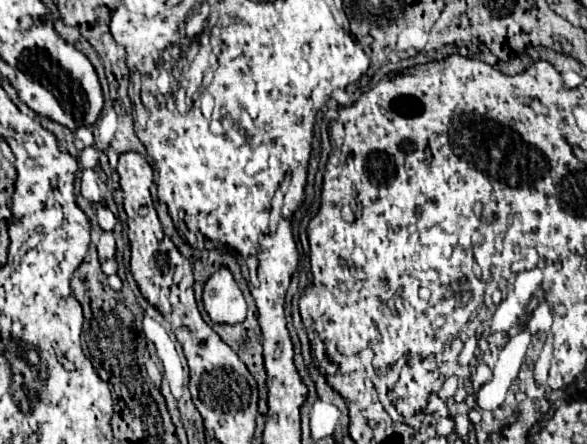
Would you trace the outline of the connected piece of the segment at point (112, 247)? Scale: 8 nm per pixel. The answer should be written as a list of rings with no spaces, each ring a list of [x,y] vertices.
[[[104,232],[100,236],[100,242],[98,242],[98,256],[100,256],[100,262],[108,260],[108,258],[114,258],[116,254],[116,244],[114,244],[114,236],[112,232]]]

